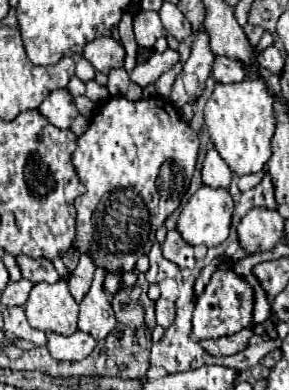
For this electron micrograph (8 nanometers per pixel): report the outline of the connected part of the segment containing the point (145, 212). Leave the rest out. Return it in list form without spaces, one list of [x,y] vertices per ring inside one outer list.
[[[107,99],[95,111],[89,129],[77,139],[77,149],[71,155],[77,177],[87,189],[85,195],[75,199],[77,235],[73,239],[73,247],[81,253],[87,253],[95,267],[103,267],[107,273],[133,271],[137,259],[149,253],[153,245],[153,231],[179,207],[195,171],[197,149],[197,133],[179,117],[179,111],[167,99]]]

